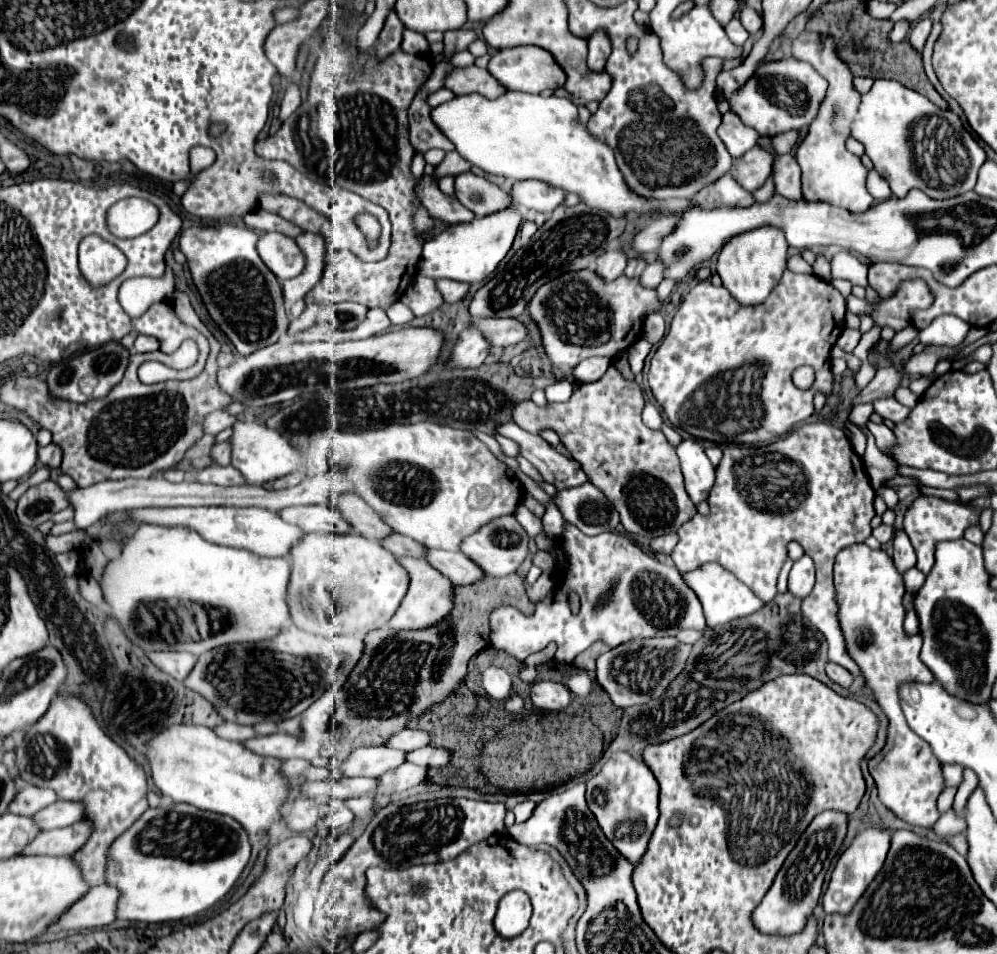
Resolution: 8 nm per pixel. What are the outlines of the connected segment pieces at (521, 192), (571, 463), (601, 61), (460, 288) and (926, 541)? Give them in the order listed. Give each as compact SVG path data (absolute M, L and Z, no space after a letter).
M519 180L511 186L511 198L515 204L521 204L525 208L537 210L537 212L553 212L557 206L561 206L565 192L559 188L553 188L541 180Z
M507 422L499 426L499 434L515 440L521 446L521 456L527 458L541 472L545 482L555 484L557 490L589 482L589 476L583 472L577 460L555 450L539 434L525 432L515 422Z
M597 30L591 38L589 38L589 58L587 58L587 66L591 70L603 70L605 62L611 54L611 42L609 36L603 30Z
M445 278L435 280L435 286L437 286L437 290L441 292L445 304L461 302L461 300L467 296L467 292L469 292L469 284L465 284L465 282L455 282L455 280L445 280Z
M919 496L905 514L905 532L917 554L917 568L923 574L927 574L935 562L935 558L933 558L935 544L941 540L963 538L965 528L971 524L977 524L977 520L979 520L979 508L975 508L975 506L963 506L963 504L947 502L947 500L935 498L935 496Z

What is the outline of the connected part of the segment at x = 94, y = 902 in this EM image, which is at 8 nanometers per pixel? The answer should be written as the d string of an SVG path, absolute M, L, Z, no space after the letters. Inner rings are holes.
M111 884L95 886L85 900L77 902L73 910L67 912L65 920L57 922L57 928L79 930L79 928L103 928L117 920L117 902L121 892Z

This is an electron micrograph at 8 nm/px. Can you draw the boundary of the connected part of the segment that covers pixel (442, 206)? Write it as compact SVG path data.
M425 174L419 180L417 192L419 192L421 202L425 204L425 208L429 208L431 218L439 218L439 220L445 220L449 224L471 222L475 218L473 212L469 212L469 208L465 208L455 196L443 194L437 186L437 180L429 174Z

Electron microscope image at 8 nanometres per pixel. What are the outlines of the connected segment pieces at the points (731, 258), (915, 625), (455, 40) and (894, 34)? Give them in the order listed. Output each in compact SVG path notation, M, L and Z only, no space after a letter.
M757 228L757 232L737 236L737 240L729 240L729 244L725 244L725 250L719 252L717 274L741 306L763 304L787 268L787 248L785 236L781 236L777 228Z
M914 609L906 613L903 627L908 635L919 633L919 620Z
M461 28L461 30L445 32L445 40L443 40L445 42L445 52L443 52L443 56L451 58L453 54L467 50L467 46L475 40L477 40L477 34L473 30L463 30Z
M897 22L897 24L893 26L893 30L889 32L889 40L893 40L893 42L905 40L907 30L909 30L909 22Z

